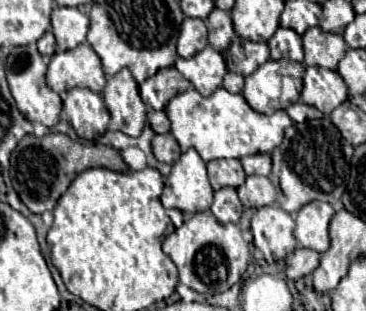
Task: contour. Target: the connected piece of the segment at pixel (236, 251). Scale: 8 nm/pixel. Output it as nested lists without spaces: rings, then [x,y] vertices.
[[[210,210],[196,212],[178,230],[174,230],[162,244],[162,250],[178,268],[180,282],[202,294],[224,292],[234,286],[248,268],[250,250],[236,224],[220,224]]]

